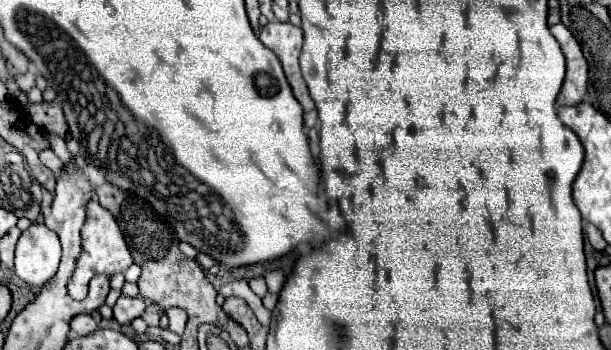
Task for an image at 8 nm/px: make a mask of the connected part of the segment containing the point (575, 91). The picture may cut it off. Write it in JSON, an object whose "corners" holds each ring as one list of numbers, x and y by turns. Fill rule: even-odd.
{"corners":[[563,24,551,26,551,34,557,38,557,42,561,44,561,50,567,58,567,74,565,74,565,82,563,82,563,88,557,98,557,106,577,106,587,94,589,68,587,68,585,56,581,52,577,40,573,38,573,34]]}

